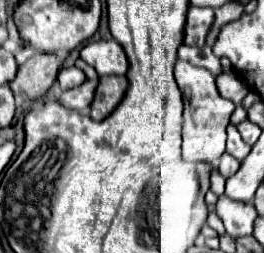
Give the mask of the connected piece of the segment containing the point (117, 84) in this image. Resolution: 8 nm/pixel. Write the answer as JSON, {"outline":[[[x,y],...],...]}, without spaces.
{"outline":[[[103,76],[99,80],[95,100],[91,104],[91,118],[97,122],[107,118],[117,108],[117,104],[123,100],[125,90],[127,90],[125,76]]]}

